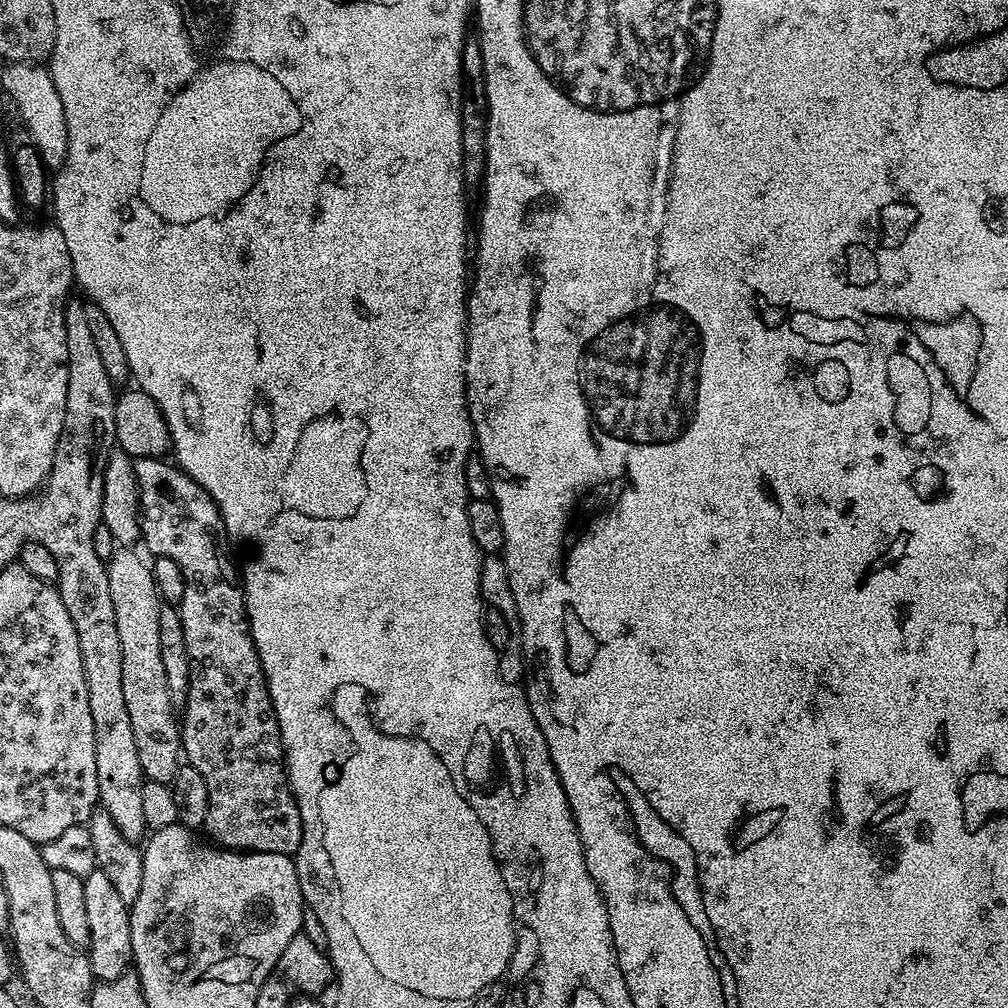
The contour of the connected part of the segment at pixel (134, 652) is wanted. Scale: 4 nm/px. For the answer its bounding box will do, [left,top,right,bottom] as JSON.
[106,547,182,785]

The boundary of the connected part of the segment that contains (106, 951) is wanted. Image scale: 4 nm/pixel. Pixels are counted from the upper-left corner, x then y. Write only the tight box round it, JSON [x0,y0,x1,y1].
[82,867,134,982]

